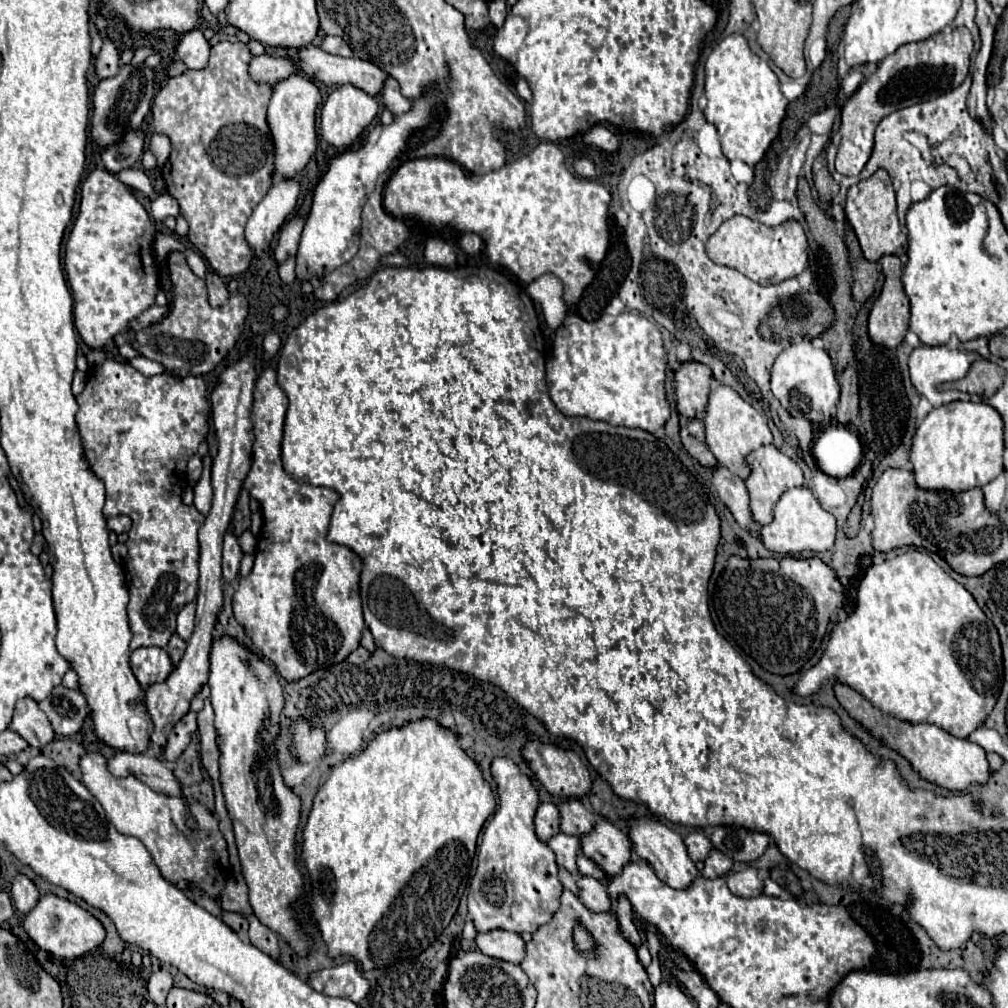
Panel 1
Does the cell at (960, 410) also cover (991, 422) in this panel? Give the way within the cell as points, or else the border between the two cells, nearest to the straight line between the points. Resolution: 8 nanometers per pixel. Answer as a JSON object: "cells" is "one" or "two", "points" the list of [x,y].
{"cells":"one","points":[[987,417]]}

